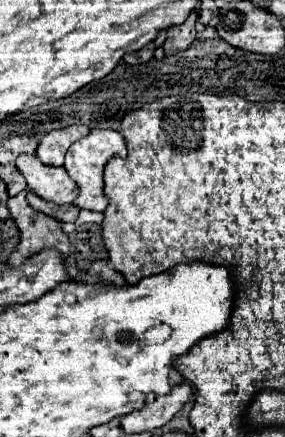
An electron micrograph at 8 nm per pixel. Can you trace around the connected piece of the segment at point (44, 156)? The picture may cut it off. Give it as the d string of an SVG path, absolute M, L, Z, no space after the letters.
M72 125L66 129L58 129L58 131L50 131L42 143L36 149L36 155L42 163L46 165L64 165L64 155L68 151L68 147L90 133L90 127L86 125Z

